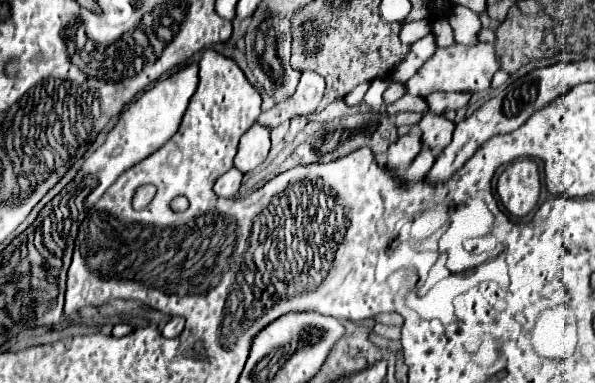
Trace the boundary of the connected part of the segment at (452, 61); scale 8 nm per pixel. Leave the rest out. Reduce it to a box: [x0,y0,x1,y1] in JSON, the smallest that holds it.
[406,41,500,97]

